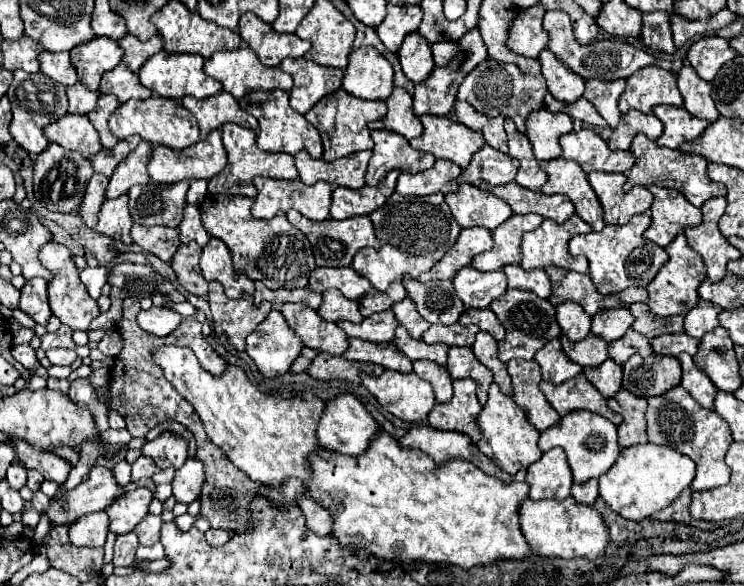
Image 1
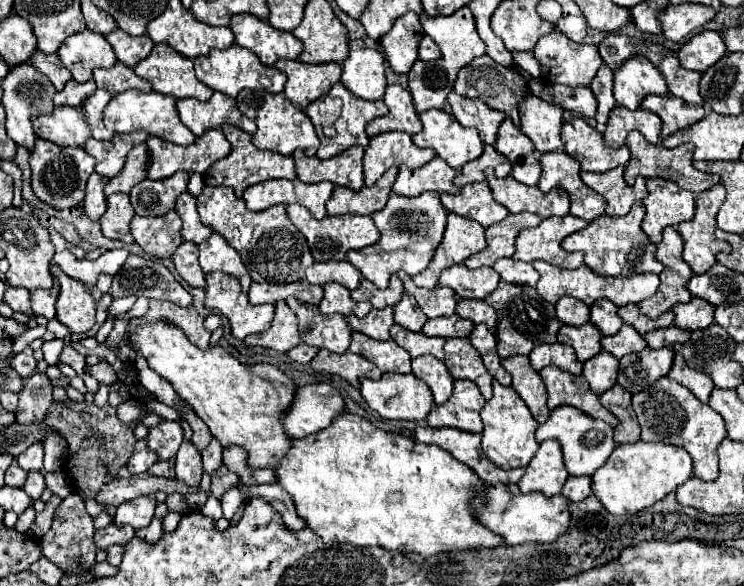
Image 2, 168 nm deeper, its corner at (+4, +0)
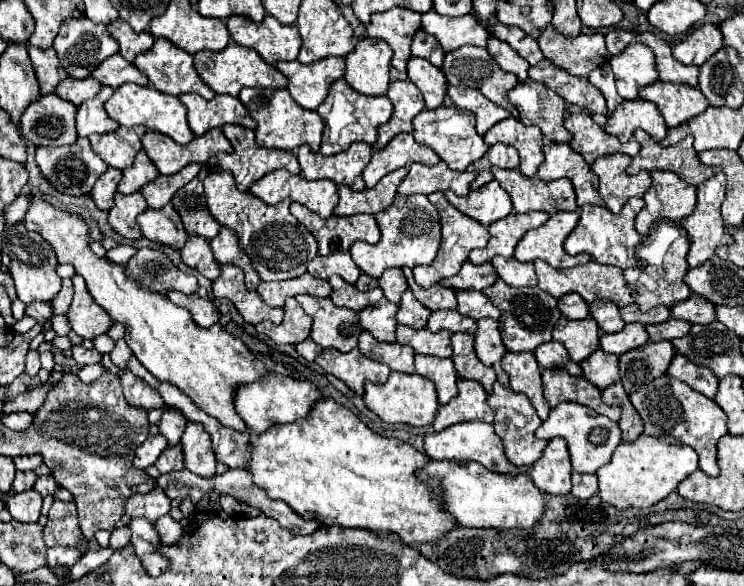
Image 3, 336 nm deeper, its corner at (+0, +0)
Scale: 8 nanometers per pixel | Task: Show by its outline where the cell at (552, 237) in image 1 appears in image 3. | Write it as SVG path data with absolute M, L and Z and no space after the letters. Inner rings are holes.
M577 211L553 213L545 225L523 235L523 239L515 247L515 259L517 261L543 259L555 269L585 265L587 261L591 261L589 255L567 255L563 249L563 241L577 225L577 219L579 219Z

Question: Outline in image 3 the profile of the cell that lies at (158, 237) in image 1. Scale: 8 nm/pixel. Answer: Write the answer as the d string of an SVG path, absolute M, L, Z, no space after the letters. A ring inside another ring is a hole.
M167 203L161 209L143 211L137 217L137 223L141 227L143 237L155 243L163 243L173 249L181 249L187 241L187 231L183 229L183 223L171 203Z

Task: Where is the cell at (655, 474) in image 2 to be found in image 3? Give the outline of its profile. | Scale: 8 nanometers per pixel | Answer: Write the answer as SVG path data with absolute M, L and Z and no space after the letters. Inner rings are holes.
M639 435L631 443L621 443L613 453L611 463L597 471L599 497L617 509L651 507L675 491L677 485L697 469L697 461L695 449L673 437Z

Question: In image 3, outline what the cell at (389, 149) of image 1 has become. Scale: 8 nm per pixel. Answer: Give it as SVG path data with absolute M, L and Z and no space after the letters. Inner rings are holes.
M401 133L393 137L385 149L379 149L373 153L371 163L363 171L363 179L367 187L375 187L383 175L411 165L411 163L423 163L423 165L437 165L441 159L439 155L425 145L419 145L411 133Z

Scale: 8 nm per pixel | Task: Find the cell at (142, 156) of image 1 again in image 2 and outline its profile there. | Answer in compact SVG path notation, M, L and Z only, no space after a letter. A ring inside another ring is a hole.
M139 143L135 145L125 159L123 169L119 171L119 175L115 175L107 185L105 185L105 195L113 195L113 193L129 193L131 187L135 187L137 183L141 183L147 177L147 165L149 165L149 153L147 153L147 145Z

